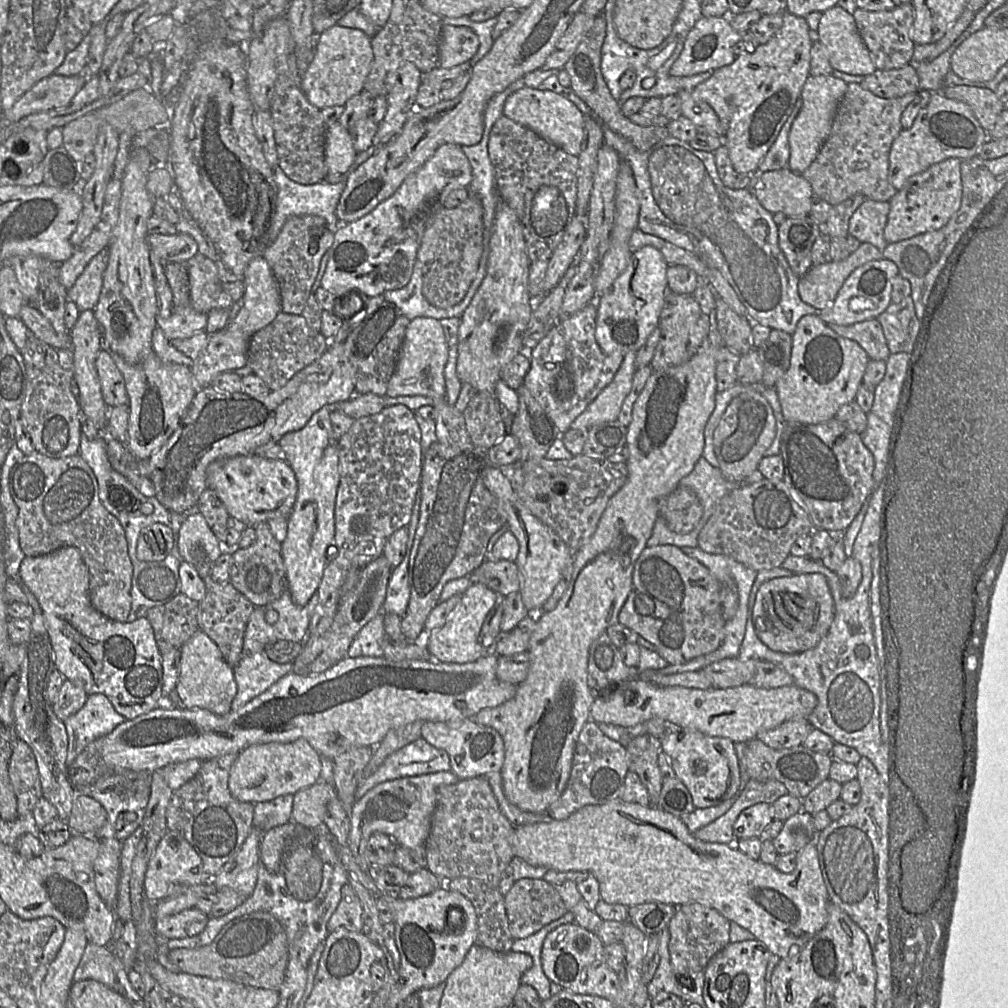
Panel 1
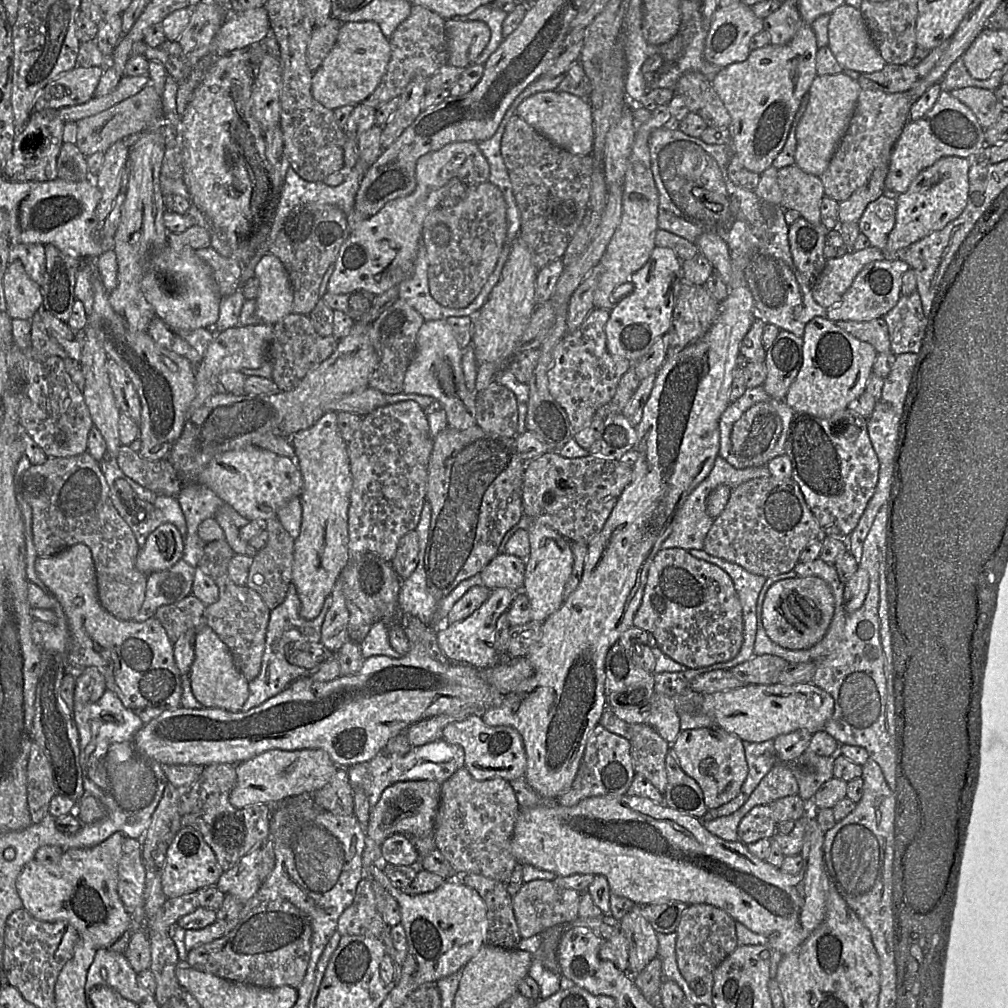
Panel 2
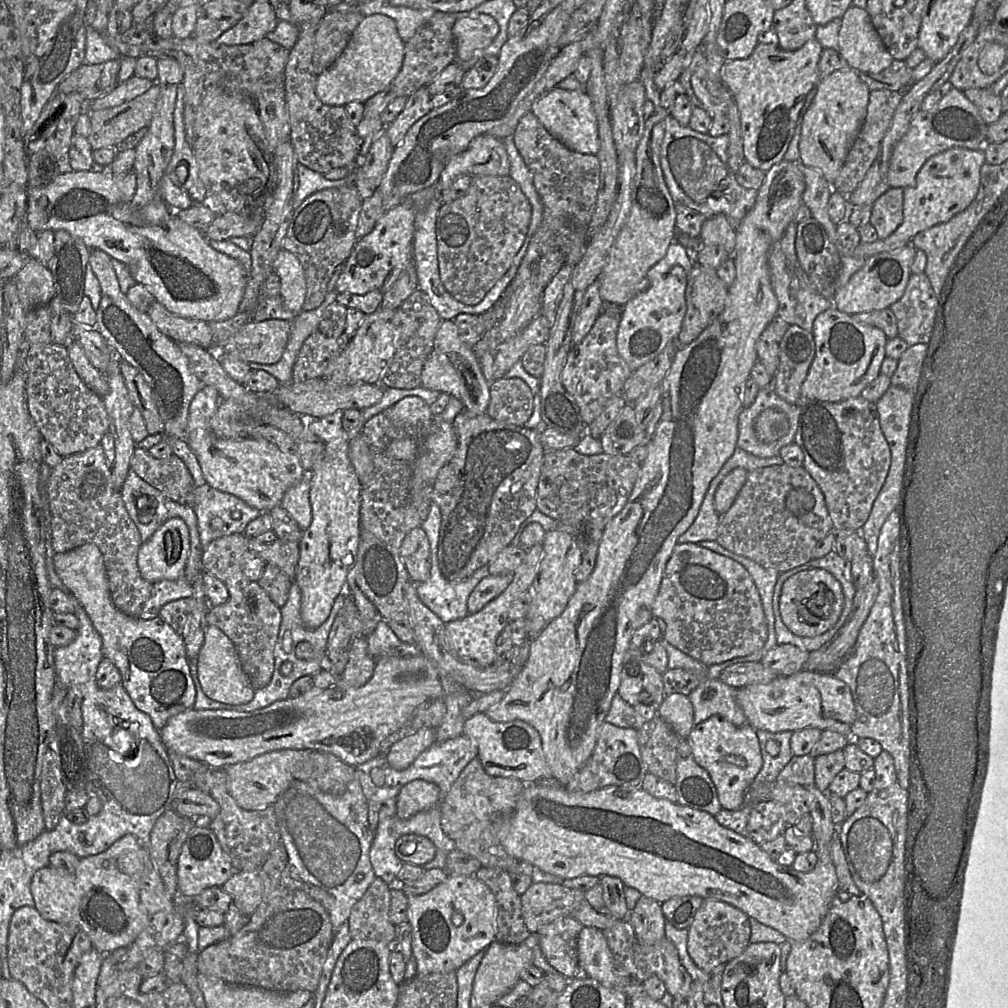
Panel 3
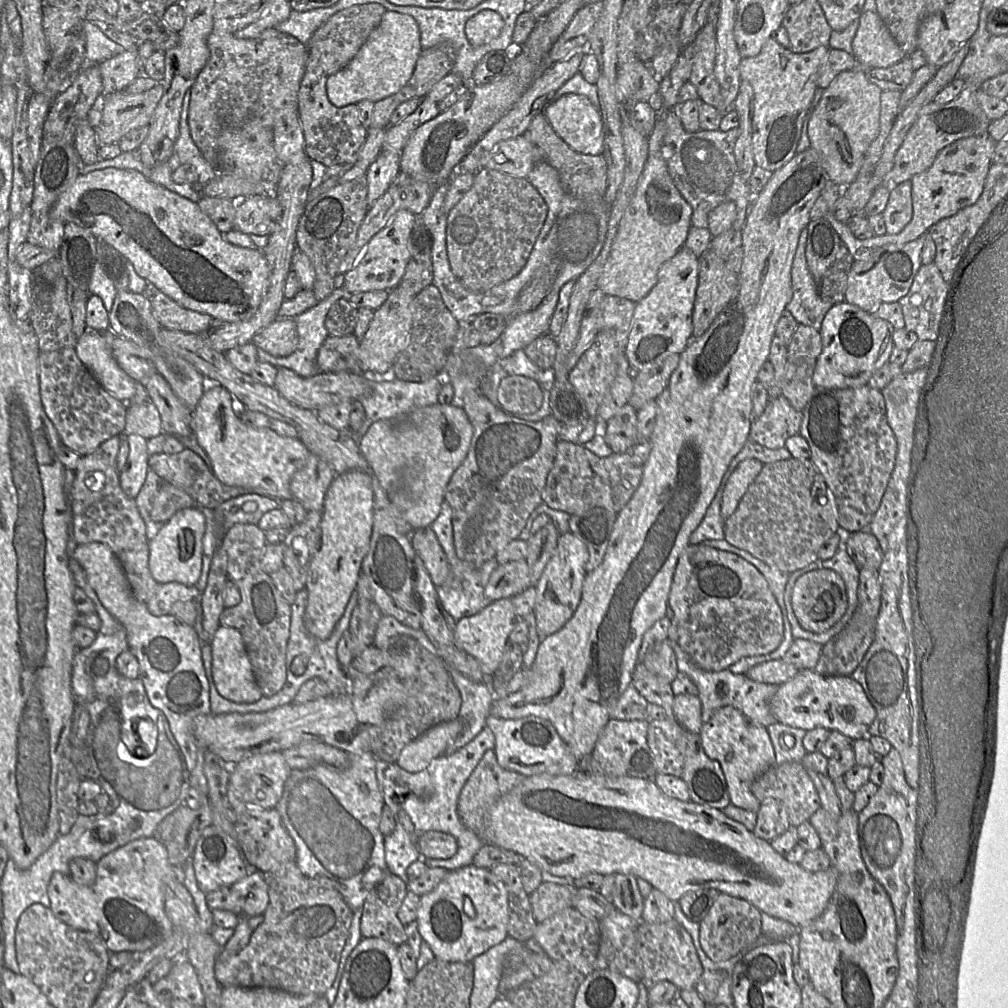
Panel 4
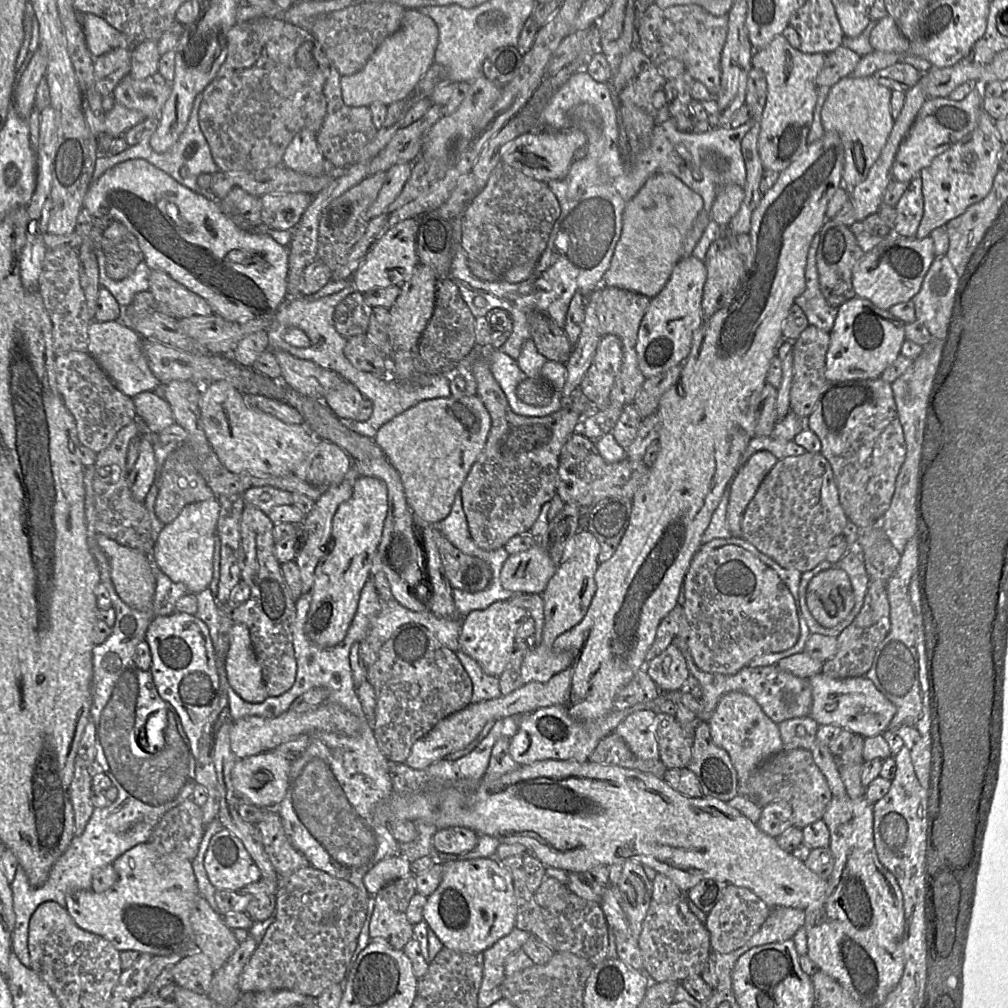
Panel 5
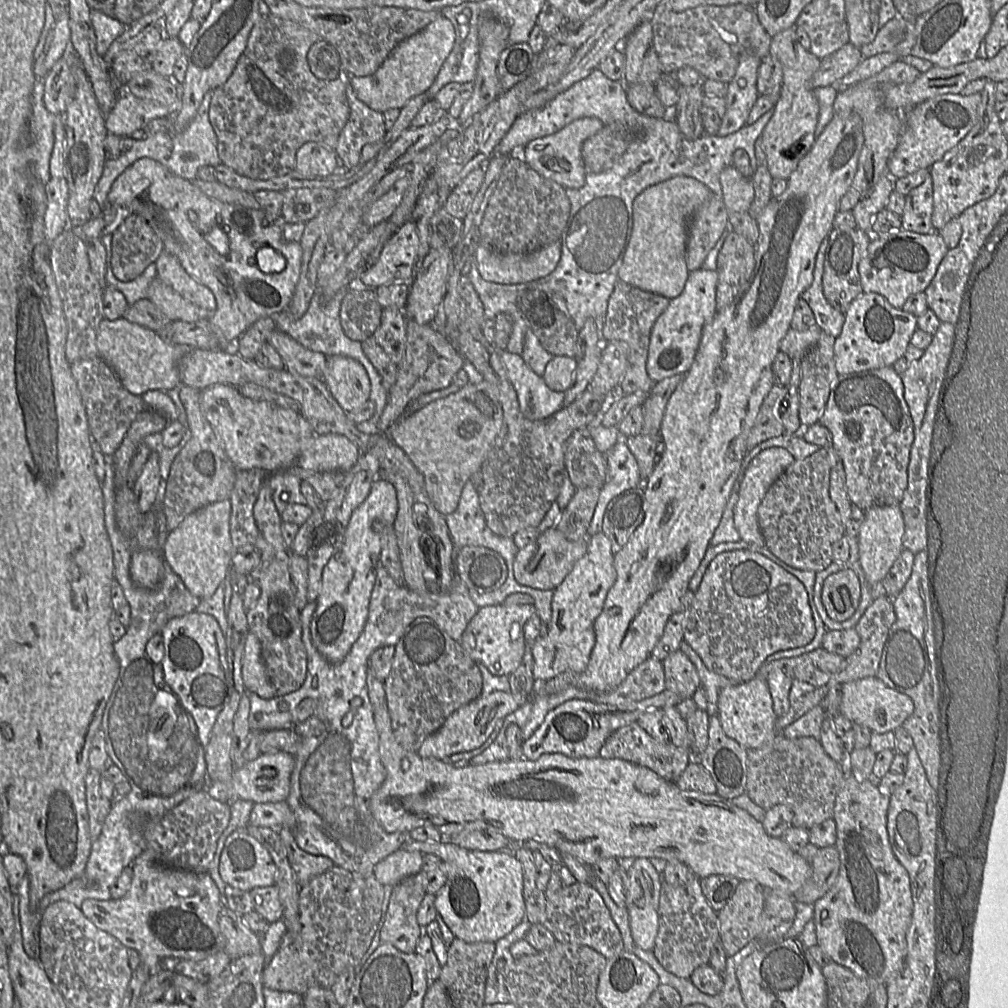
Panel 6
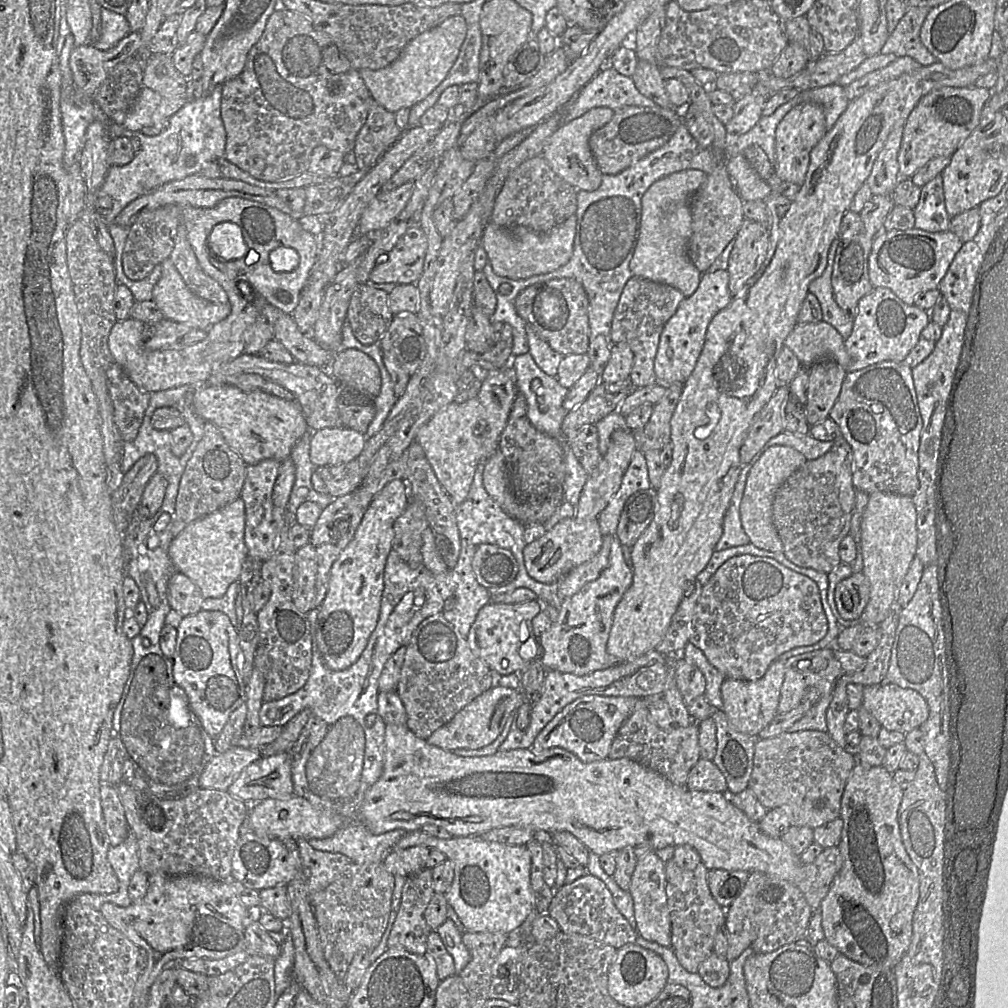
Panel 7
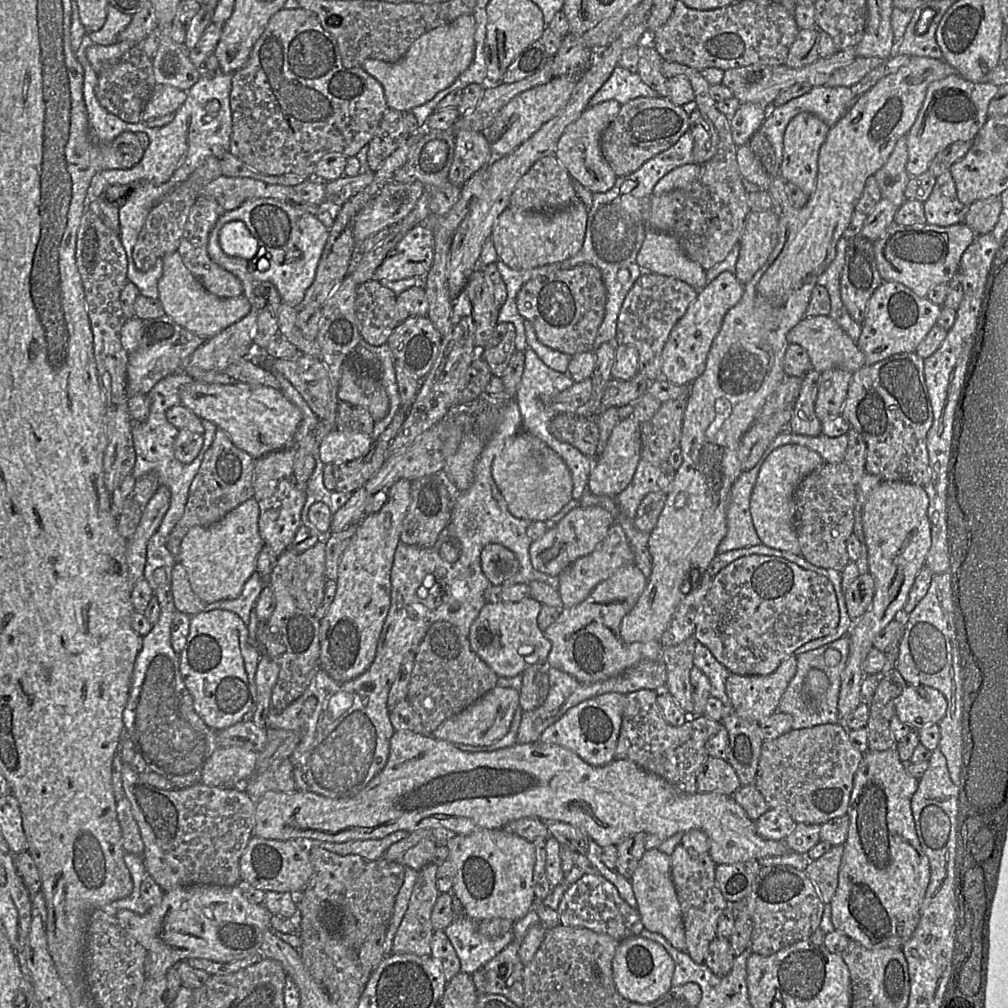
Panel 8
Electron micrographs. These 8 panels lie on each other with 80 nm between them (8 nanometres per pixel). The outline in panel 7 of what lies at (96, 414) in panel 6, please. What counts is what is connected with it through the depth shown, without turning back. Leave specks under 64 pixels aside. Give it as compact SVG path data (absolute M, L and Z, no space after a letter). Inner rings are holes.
M116 363L108 368L106 376L114 422L122 441L127 444L137 436L149 405L150 394L140 390Z

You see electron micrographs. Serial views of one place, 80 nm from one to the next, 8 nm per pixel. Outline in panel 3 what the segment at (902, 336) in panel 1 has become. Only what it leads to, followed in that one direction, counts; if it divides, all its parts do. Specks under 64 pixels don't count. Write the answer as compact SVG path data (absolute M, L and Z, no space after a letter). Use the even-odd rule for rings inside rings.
M924 273L911 274L902 297L889 308L897 323L897 337L910 347L928 344L935 321L938 297Z

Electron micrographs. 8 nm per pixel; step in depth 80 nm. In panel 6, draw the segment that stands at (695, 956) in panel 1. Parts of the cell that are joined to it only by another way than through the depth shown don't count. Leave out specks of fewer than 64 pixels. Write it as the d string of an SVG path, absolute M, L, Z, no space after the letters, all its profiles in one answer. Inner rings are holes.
M741 881L728 903L717 912L719 920L719 940L727 957L734 956L749 942L757 939L760 917L764 906L762 889L756 881Z

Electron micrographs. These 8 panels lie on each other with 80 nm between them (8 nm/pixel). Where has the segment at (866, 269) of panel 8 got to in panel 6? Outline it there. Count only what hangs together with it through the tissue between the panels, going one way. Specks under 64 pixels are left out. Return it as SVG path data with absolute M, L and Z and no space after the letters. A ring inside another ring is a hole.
M833 226L826 236L823 293L827 301L839 312L845 314L850 304L863 294L858 265L872 241L871 233L860 228L838 228Z

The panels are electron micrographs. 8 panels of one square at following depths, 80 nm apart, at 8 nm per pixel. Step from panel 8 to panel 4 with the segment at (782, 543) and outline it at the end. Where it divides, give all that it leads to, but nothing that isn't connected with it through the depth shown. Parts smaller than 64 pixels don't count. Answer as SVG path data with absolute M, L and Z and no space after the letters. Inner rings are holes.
M746 459L730 475L722 494L721 516L723 520L735 512L740 500L761 472L763 466L764 464L757 459Z

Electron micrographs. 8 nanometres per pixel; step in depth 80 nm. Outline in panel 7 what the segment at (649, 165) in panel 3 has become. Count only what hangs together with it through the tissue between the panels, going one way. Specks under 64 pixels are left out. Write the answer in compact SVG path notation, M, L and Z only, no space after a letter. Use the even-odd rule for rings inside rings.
M687 169L667 175L654 182L642 197L640 234L629 264L633 277L667 284L678 289L685 297L698 288L702 272L687 255L691 236L689 199L706 179L701 170Z

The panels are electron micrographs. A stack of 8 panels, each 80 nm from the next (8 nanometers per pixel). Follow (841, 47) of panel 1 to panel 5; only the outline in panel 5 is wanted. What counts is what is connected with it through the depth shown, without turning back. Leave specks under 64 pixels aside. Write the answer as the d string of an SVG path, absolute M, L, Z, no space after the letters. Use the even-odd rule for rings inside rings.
M888 15L874 21L874 26L869 35L869 42L873 51L899 55L904 55L907 52L910 43L901 34L893 18Z

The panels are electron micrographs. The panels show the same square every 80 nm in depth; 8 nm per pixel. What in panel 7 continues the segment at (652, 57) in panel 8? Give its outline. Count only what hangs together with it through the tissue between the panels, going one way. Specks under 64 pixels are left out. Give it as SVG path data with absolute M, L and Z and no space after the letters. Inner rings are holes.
M638 61L635 73L631 76L638 91L663 108L674 107L664 87L660 66L647 61Z

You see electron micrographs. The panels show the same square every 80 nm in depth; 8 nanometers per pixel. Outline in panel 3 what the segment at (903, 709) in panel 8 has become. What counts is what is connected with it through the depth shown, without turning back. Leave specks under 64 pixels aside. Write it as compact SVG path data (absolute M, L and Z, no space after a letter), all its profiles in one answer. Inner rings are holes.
M801 670L772 682L737 689L736 700L744 712L747 724L755 730L796 732L819 729L839 733L851 740L851 725L856 712L849 687L830 673Z

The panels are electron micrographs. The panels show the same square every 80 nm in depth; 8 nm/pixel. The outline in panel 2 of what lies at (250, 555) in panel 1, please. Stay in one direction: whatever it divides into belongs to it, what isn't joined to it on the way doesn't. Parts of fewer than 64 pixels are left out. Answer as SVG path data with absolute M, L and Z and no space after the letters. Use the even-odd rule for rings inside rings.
M277 517L267 520L265 531L268 534L267 543L252 557L245 585L256 591L266 606L273 609L284 601L288 587L291 584L293 538L284 529Z

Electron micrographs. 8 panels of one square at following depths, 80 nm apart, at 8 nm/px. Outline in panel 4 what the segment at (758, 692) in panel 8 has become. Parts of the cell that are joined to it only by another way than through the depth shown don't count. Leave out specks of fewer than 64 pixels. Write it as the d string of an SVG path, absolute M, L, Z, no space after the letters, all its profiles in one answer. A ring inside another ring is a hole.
M733 706L719 708L704 723L698 734L706 755L717 761L722 768L729 791L730 803L756 812L761 802L751 792L751 785L757 777L775 764L776 758L767 727L754 724Z

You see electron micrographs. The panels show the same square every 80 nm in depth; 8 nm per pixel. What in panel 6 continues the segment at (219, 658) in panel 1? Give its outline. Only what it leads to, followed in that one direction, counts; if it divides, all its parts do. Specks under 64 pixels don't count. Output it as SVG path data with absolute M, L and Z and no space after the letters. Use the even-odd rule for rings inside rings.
M248 632L245 638L241 657L241 676L245 691L254 693L262 699L275 697L275 688L261 655L261 644L253 632Z

